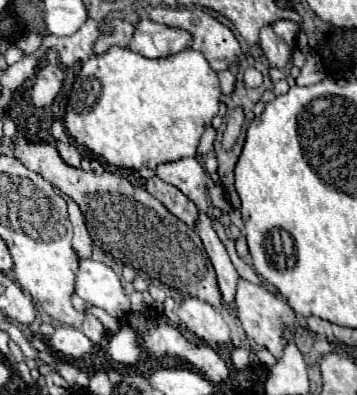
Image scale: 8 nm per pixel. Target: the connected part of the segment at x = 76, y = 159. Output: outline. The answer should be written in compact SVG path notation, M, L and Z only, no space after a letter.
M56 141L56 149L58 149L60 157L62 157L68 165L72 165L72 167L80 167L80 153L78 153L78 149L76 149L74 145Z

